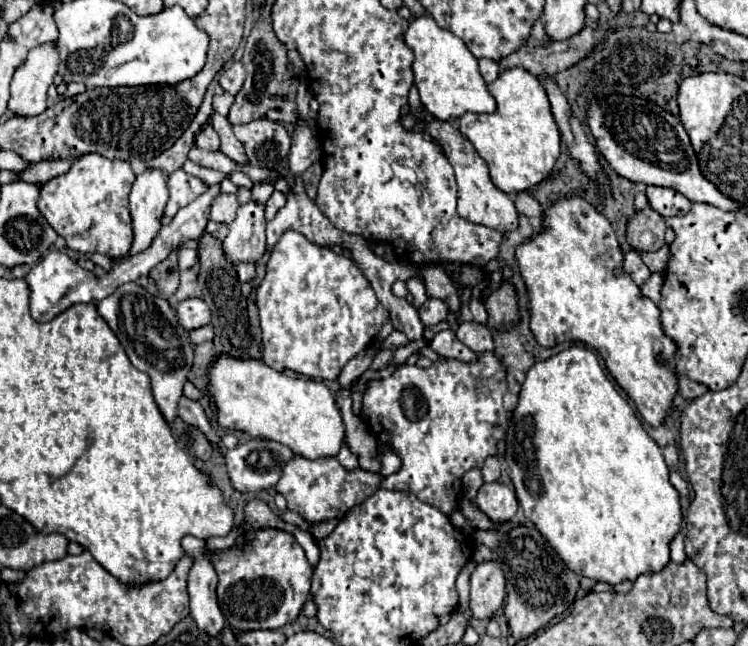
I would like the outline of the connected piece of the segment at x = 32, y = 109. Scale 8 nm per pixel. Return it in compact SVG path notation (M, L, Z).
M54 43L40 45L28 53L26 63L16 69L10 83L8 109L12 115L40 115L46 111L46 91L58 71L58 51Z

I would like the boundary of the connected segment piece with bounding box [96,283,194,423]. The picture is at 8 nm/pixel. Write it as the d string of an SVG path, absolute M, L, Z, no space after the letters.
M124 283L122 287L118 287L114 295L102 299L96 307L98 313L110 325L110 329L120 339L132 365L150 375L152 395L166 421L172 423L176 417L178 399L182 397L186 375L190 373L192 359L194 359L194 351L188 341L188 331L180 327L176 319L176 311L168 305L164 297L156 297L148 293L138 283Z

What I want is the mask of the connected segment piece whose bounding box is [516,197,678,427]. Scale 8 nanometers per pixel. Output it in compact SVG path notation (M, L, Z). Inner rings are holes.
M560 197L556 199L552 205L548 205L544 209L544 219L542 219L542 231L536 233L534 237L530 237L526 243L518 245L516 247L516 265L518 265L518 271L526 283L526 289L528 289L528 301L530 301L530 329L536 337L536 341L542 345L542 347L554 347L556 343L564 343L564 341L582 341L590 347L594 347L604 363L606 363L606 369L610 371L610 375L616 379L616 383L628 393L628 397L636 403L640 415L644 417L646 423L650 425L660 425L664 421L664 415L668 411L668 407L672 405L672 399L676 397L676 367L674 367L674 353L676 353L676 345L672 343L672 339L668 339L662 331L662 325L660 325L660 311L656 307L656 303L652 303L648 297L644 297L638 289L638 285L632 281L632 277L626 273L624 265L622 265L622 251L620 251L620 245L618 245L618 239L616 239L616 233L610 225L610 221L586 199L582 197ZM596 253L602 253L604 255L604 263L598 265L594 263L594 255Z

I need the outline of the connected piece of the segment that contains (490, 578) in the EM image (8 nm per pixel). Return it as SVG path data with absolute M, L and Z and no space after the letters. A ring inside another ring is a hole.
M482 561L470 577L470 611L476 619L490 619L504 603L506 579L498 561Z

